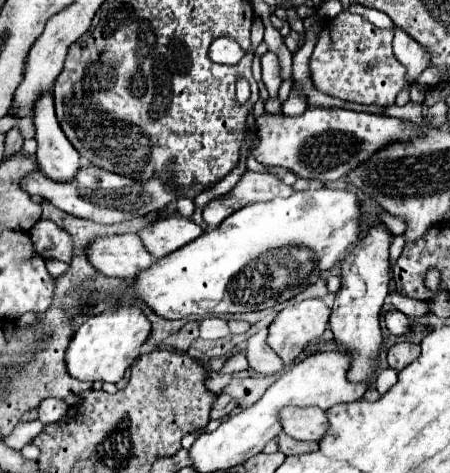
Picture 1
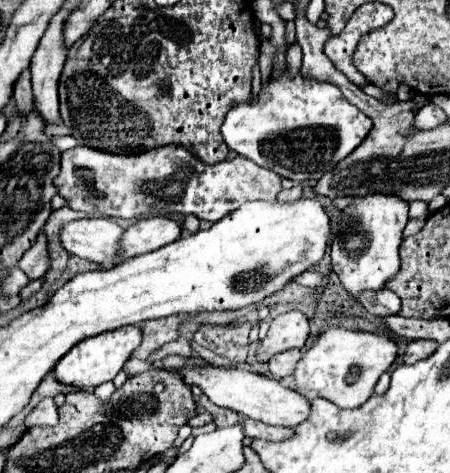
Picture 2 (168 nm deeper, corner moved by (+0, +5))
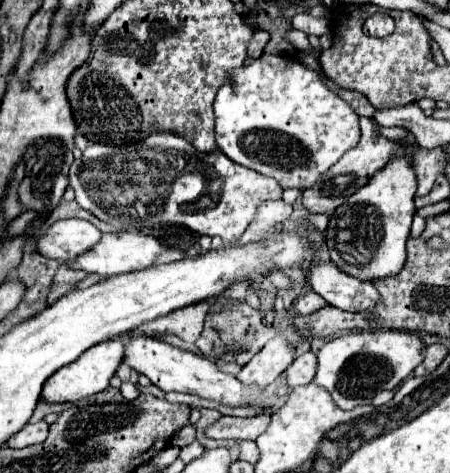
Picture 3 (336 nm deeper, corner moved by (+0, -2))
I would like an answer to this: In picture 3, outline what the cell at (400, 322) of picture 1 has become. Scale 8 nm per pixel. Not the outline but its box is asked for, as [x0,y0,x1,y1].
[307,261,381,311]

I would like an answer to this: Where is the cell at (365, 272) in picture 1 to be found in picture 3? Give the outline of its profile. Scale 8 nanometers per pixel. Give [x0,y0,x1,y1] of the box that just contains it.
[327,157,415,281]

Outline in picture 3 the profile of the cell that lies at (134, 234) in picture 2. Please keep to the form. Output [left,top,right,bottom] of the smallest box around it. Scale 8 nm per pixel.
[69,231,165,277]

